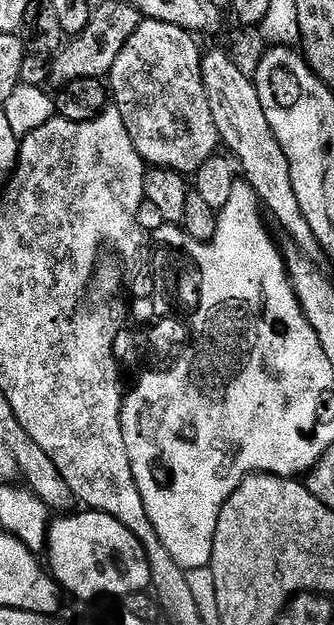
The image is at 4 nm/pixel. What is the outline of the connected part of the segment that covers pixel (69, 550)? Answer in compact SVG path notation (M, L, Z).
M80 509L53 518L48 525L47 553L46 567L52 578L76 599L104 599L107 595L147 592L152 581L144 544L122 525L122 521L104 511Z

